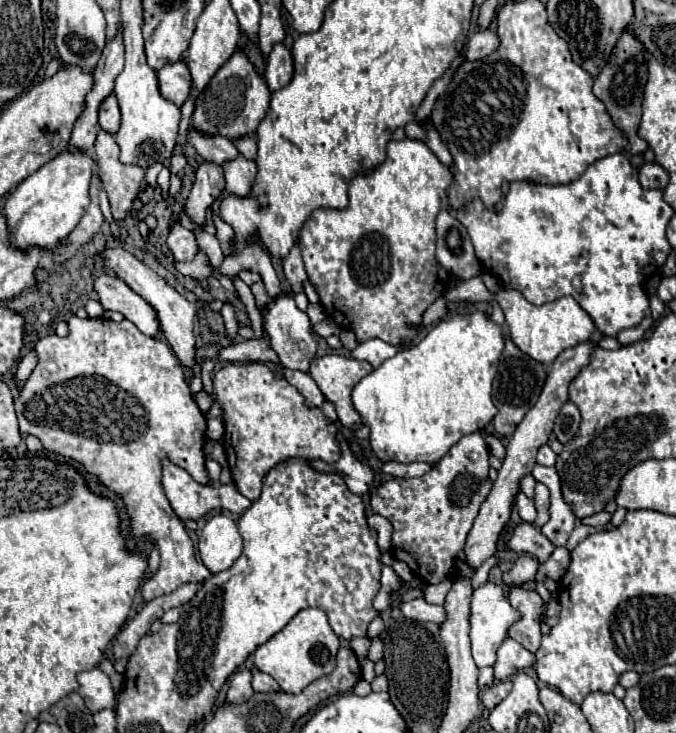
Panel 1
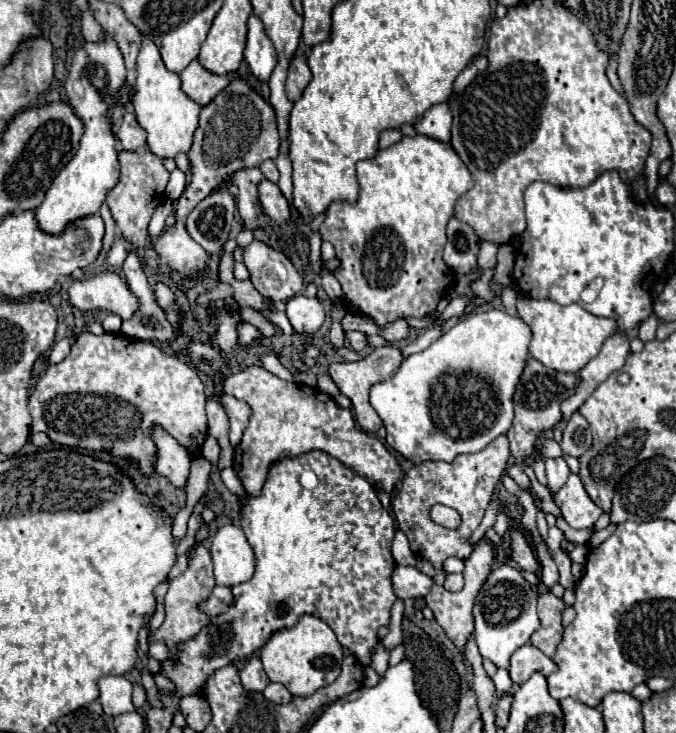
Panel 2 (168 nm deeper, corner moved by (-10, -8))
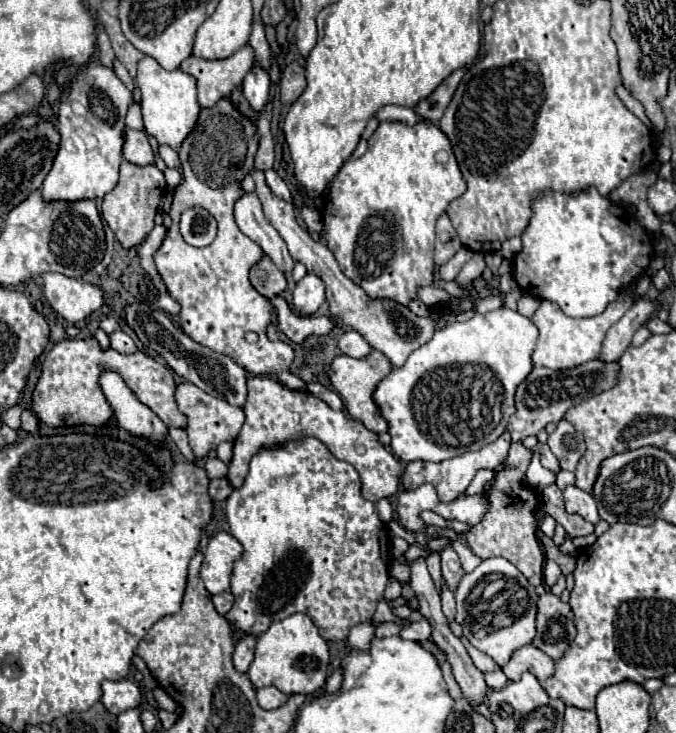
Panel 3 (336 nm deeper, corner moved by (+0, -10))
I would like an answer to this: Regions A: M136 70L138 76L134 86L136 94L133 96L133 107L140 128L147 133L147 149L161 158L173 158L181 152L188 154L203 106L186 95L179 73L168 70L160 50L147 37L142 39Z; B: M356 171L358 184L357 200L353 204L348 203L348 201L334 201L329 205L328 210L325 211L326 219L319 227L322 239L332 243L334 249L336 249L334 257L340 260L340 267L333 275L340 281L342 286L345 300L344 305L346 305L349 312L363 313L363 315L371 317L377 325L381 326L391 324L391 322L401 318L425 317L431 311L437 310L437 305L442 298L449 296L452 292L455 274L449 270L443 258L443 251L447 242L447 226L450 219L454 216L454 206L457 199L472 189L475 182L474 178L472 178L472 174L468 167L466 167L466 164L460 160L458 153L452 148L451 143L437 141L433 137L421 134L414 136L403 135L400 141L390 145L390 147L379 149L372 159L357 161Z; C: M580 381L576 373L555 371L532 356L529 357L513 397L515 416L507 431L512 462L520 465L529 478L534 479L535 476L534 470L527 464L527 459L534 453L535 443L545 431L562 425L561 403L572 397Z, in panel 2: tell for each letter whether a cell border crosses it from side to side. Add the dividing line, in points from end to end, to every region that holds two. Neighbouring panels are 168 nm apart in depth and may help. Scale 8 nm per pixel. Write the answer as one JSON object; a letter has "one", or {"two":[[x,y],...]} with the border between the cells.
{"A":"one","B":"one","C":"one"}

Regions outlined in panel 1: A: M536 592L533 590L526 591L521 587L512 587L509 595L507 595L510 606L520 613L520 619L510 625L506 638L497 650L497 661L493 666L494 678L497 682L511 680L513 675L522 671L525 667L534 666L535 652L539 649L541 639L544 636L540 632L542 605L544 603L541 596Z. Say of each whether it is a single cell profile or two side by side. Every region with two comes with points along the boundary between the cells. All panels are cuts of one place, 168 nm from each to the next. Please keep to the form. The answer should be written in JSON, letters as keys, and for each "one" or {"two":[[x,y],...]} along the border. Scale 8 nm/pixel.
{"A":{"two":[[507,636],[513,638],[534,653]]}}

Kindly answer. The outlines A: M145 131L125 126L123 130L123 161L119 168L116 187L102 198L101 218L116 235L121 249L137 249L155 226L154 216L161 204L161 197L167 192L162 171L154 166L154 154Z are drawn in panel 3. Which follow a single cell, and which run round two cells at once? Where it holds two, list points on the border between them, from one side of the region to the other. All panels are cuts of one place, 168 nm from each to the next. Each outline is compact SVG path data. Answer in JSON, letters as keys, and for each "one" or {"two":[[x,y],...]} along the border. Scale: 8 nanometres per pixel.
{"A":{"two":[[123,160],[143,165],[153,164]]}}

